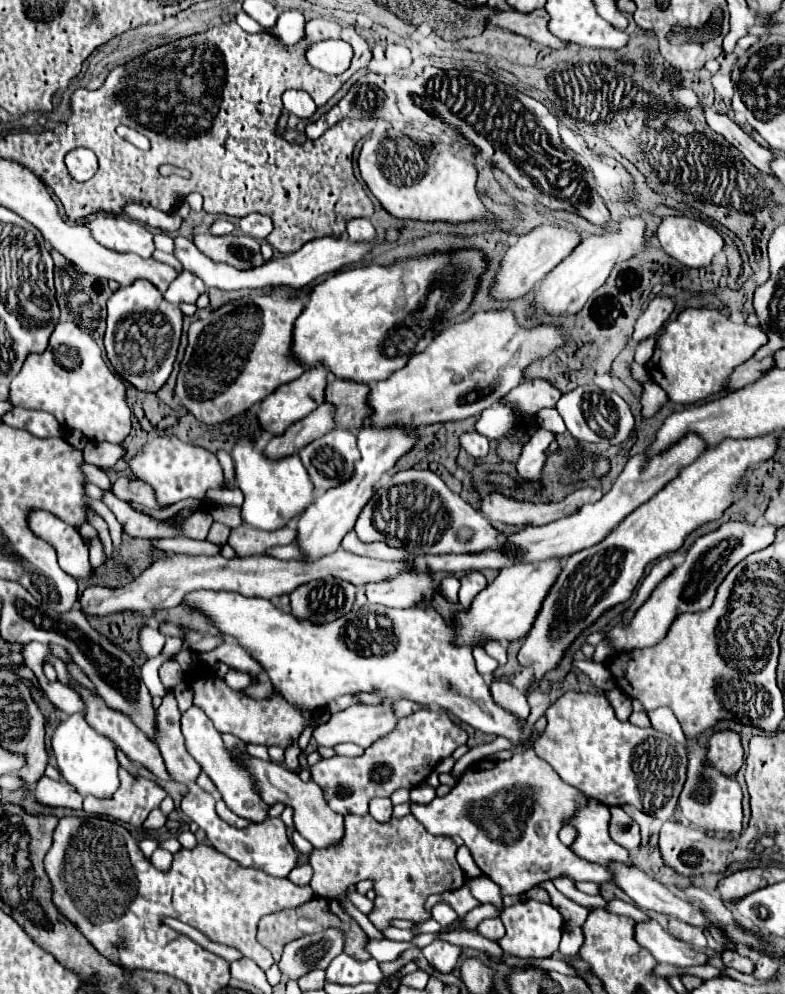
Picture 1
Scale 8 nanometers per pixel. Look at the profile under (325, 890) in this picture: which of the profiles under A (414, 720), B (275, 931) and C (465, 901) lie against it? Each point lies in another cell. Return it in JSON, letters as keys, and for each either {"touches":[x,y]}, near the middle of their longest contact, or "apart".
{"A":{"touches":[356,814]},"B":{"touches":[326,896]},"C":{"touches":[441,893]}}

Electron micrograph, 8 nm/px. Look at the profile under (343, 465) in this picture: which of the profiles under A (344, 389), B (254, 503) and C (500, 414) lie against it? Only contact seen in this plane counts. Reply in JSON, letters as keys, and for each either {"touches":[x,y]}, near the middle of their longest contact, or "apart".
{"A":{"touches":[345,427]},"B":{"touches":[307,472]},"C":"apart"}

